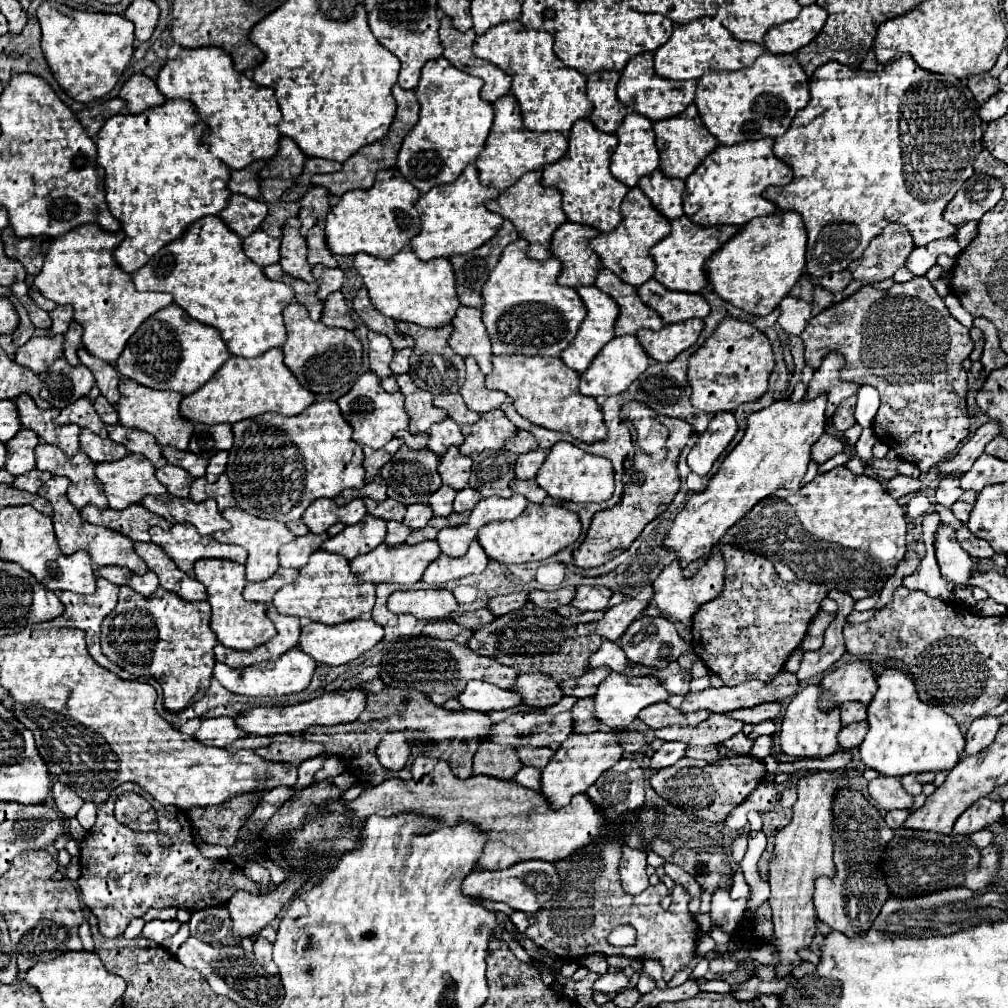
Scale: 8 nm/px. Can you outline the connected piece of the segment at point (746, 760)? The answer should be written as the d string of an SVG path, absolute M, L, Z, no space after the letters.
M683 757L679 763L655 771L649 783L655 789L655 793L661 795L673 807L679 807L711 823L721 823L727 819L733 807L747 799L747 795L763 781L765 775L765 765L755 757L725 757L713 765Z

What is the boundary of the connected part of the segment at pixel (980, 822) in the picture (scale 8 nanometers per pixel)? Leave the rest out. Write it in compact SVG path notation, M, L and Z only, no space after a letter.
M983 797L959 817L951 835L971 835L975 831L981 831L985 825L999 821L1001 817L1003 817L1003 803Z

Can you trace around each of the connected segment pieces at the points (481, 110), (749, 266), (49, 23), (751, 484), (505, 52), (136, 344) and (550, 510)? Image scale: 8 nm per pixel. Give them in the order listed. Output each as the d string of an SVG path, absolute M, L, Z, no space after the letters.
M445 57L427 61L421 69L421 81L415 91L421 105L419 121L403 139L397 157L397 169L421 193L455 181L481 153L495 117L491 103L479 97L481 87L483 81L453 67Z
M791 211L757 217L743 225L739 233L707 261L707 279L723 301L757 317L769 315L803 273L805 241L807 233L799 213Z
M43 1L37 9L41 23L43 57L61 89L75 101L95 101L107 95L129 65L135 37L133 25L121 15L71 9L59 1Z
M823 395L815 401L803 399L799 403L785 399L747 417L747 431L741 443L725 457L717 475L709 479L707 489L693 493L687 499L663 541L663 545L677 555L681 567L709 553L711 547L761 499L769 497L779 487L795 491L801 487L799 483L811 461L811 445L825 433L825 401Z
M505 21L501 25L491 27L491 31L477 35L473 53L479 59L491 61L507 75L511 73L513 85L511 93L519 101L523 125L529 131L557 131L569 133L571 125L577 119L585 119L591 113L591 101L585 93L587 77L575 69L565 67L553 53L553 37L551 33L531 31L521 25L521 21Z
M173 303L143 321L131 335L121 357L117 359L117 371L143 387L169 389L189 395L203 387L229 357L231 353L219 331L195 321Z
M529 503L529 507L513 521L495 521L483 525L483 529L479 529L477 541L481 543L485 553L499 563L529 563L529 561L543 561L555 555L557 551L575 543L579 535L581 535L581 521L577 513L559 505Z

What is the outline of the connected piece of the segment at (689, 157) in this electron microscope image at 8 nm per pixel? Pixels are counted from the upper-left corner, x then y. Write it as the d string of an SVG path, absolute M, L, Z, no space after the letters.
M689 105L685 113L681 113L679 117L653 123L653 131L655 131L655 145L661 159L659 169L663 175L675 179L687 179L695 171L695 167L719 145L719 141L715 141L715 137L705 129L705 125L701 125L695 105Z

